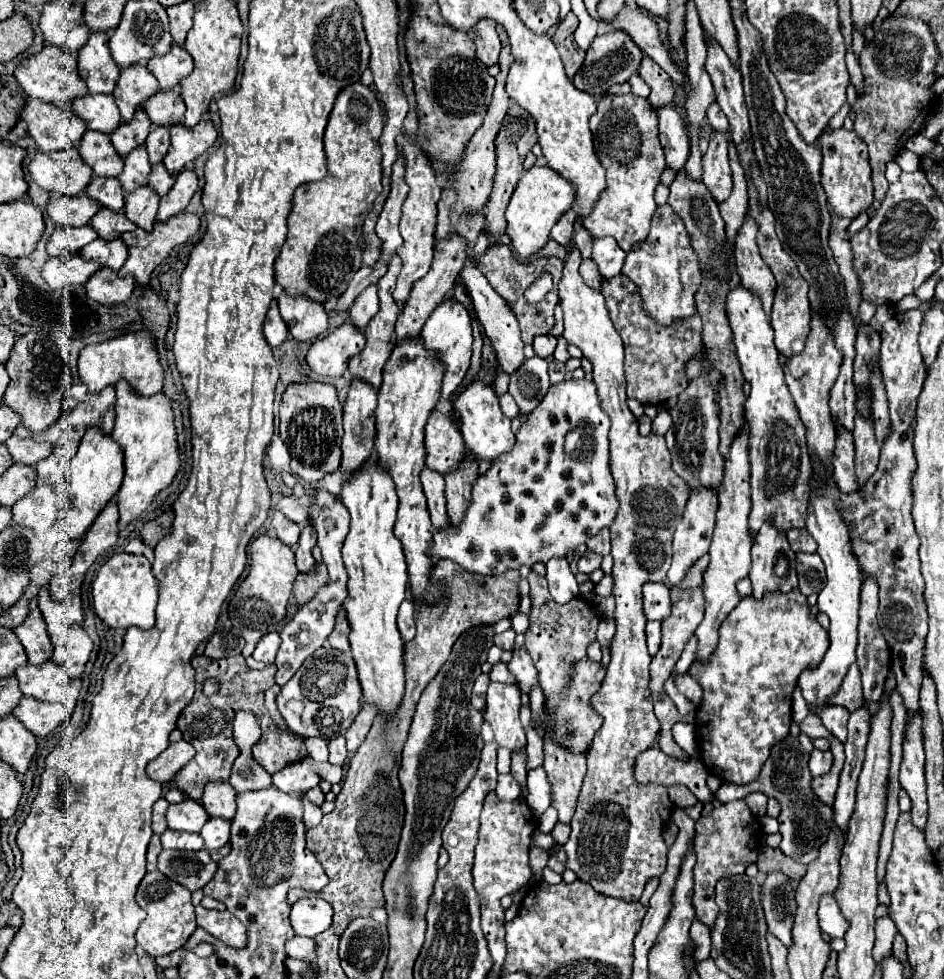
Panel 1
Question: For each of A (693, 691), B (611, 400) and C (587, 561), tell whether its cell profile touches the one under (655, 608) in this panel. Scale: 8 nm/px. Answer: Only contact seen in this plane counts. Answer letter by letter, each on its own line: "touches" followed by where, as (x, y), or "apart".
A: apart
B: touches (642, 595)
C: apart

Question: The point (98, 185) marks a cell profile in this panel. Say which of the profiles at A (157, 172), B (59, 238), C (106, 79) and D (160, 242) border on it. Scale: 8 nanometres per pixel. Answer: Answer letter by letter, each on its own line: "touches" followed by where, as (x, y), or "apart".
A: apart
B: apart
C: apart
D: apart

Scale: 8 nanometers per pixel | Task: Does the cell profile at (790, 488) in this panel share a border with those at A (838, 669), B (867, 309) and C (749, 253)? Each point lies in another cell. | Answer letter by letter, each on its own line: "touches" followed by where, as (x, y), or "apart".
A: touches (807, 509)
B: apart
C: touches (757, 297)

